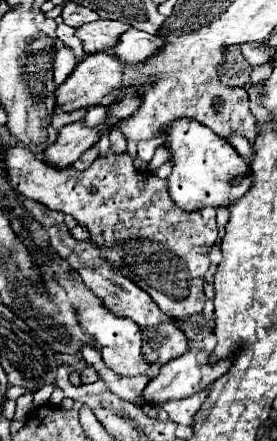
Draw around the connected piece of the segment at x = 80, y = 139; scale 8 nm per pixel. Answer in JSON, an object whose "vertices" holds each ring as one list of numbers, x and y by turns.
{"vertices":[[83,121,65,125,59,131,55,143,43,151,43,161,57,169,65,169,73,165,85,149,93,147,93,143,99,139,99,131,101,127,89,129,83,125]]}

